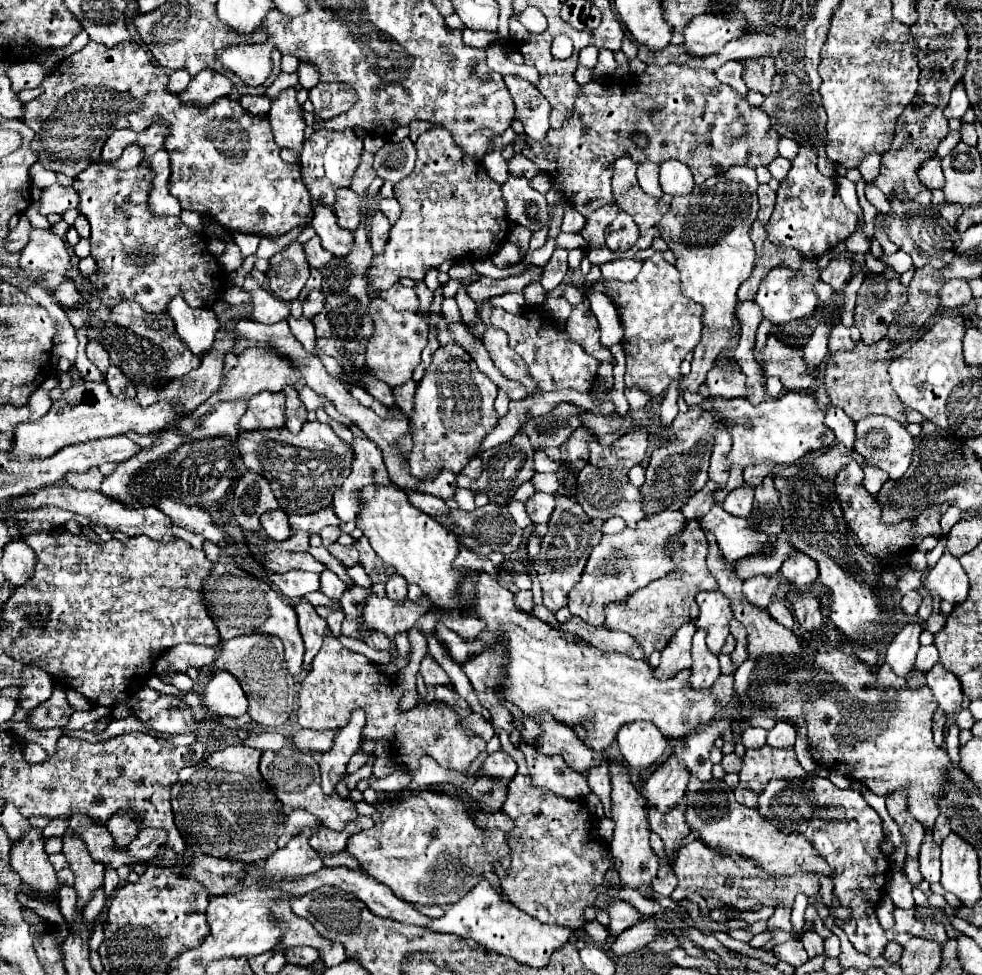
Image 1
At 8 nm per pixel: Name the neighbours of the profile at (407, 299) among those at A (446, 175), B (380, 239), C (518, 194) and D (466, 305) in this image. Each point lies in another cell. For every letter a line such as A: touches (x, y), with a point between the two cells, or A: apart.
A: touches (389, 288)
B: apart
C: apart
D: apart

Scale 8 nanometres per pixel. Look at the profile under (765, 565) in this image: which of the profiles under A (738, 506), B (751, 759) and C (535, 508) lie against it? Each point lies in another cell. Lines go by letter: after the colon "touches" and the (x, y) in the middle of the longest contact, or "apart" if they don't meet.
A: apart
B: apart
C: apart

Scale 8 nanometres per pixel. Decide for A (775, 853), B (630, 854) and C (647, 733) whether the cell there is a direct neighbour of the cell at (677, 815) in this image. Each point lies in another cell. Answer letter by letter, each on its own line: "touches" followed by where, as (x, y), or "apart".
A: touches (685, 813)
B: touches (647, 819)
C: apart

